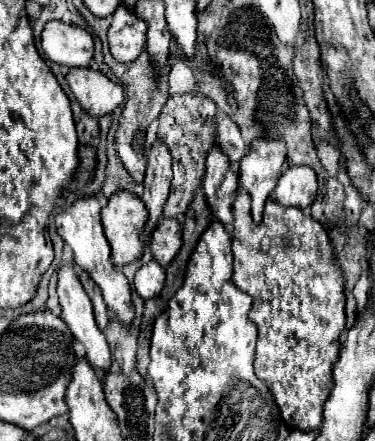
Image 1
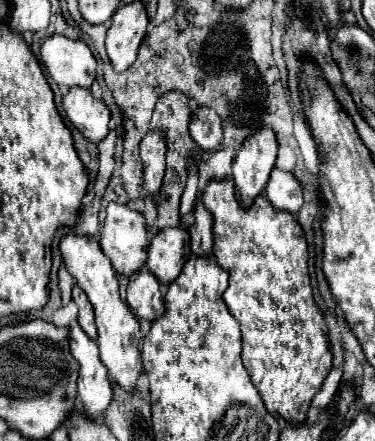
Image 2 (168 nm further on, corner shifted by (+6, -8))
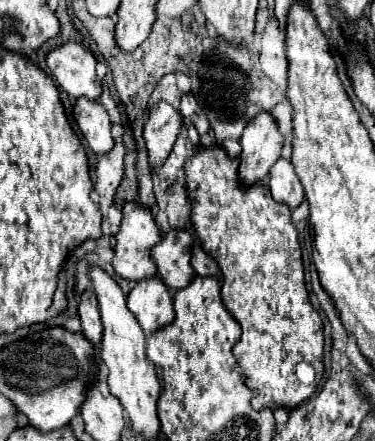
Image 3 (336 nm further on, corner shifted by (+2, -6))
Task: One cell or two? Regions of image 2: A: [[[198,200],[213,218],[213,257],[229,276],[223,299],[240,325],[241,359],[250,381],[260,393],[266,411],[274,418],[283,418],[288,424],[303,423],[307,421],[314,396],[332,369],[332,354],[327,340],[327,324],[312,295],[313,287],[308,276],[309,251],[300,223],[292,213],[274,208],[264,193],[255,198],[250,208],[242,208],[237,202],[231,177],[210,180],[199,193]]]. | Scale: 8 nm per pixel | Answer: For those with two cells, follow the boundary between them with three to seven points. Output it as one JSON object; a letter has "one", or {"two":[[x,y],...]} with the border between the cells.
{"A":"one"}

